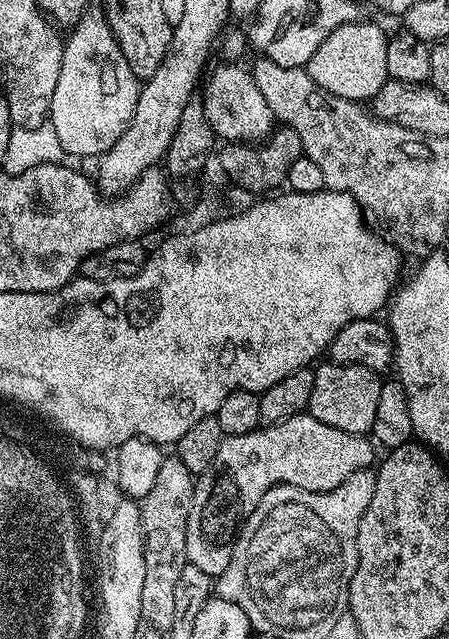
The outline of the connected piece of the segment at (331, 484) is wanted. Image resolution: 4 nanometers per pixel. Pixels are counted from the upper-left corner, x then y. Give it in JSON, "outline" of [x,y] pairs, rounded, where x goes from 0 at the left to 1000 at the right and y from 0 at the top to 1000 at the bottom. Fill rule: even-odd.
{"outline":[[[686,646],[650,649],[619,662],[584,665],[559,678],[499,682],[479,709],[479,721],[470,721],[470,728],[452,742],[437,745],[430,759],[430,789],[416,815],[416,879],[452,890],[452,897],[468,903],[492,900],[514,878],[519,853],[528,847],[537,820],[568,797],[568,790],[577,790],[586,772],[628,759],[686,768],[746,765],[764,759],[764,753],[773,753],[782,740],[833,729],[829,698],[833,700],[833,695],[815,682],[764,678],[764,671],[737,671],[737,665],[702,659],[702,653]]]}

